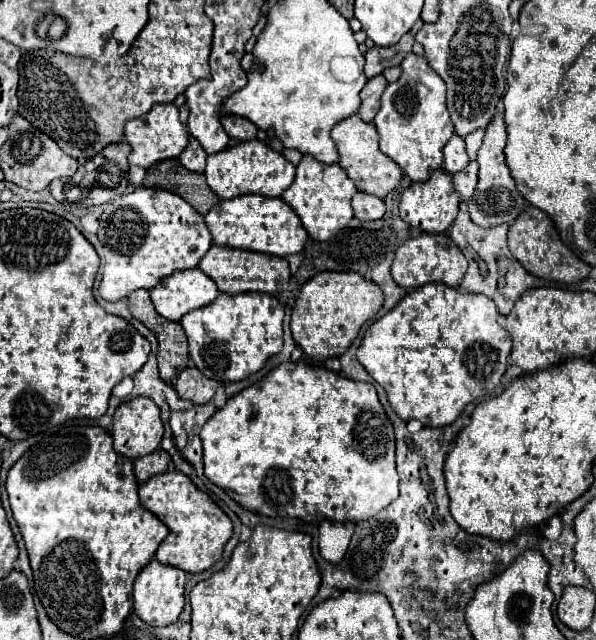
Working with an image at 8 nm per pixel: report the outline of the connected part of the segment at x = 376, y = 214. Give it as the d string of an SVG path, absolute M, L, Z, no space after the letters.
M356 192L352 198L352 208L354 208L354 216L358 220L380 220L384 216L384 202L376 196L370 194L362 194Z

